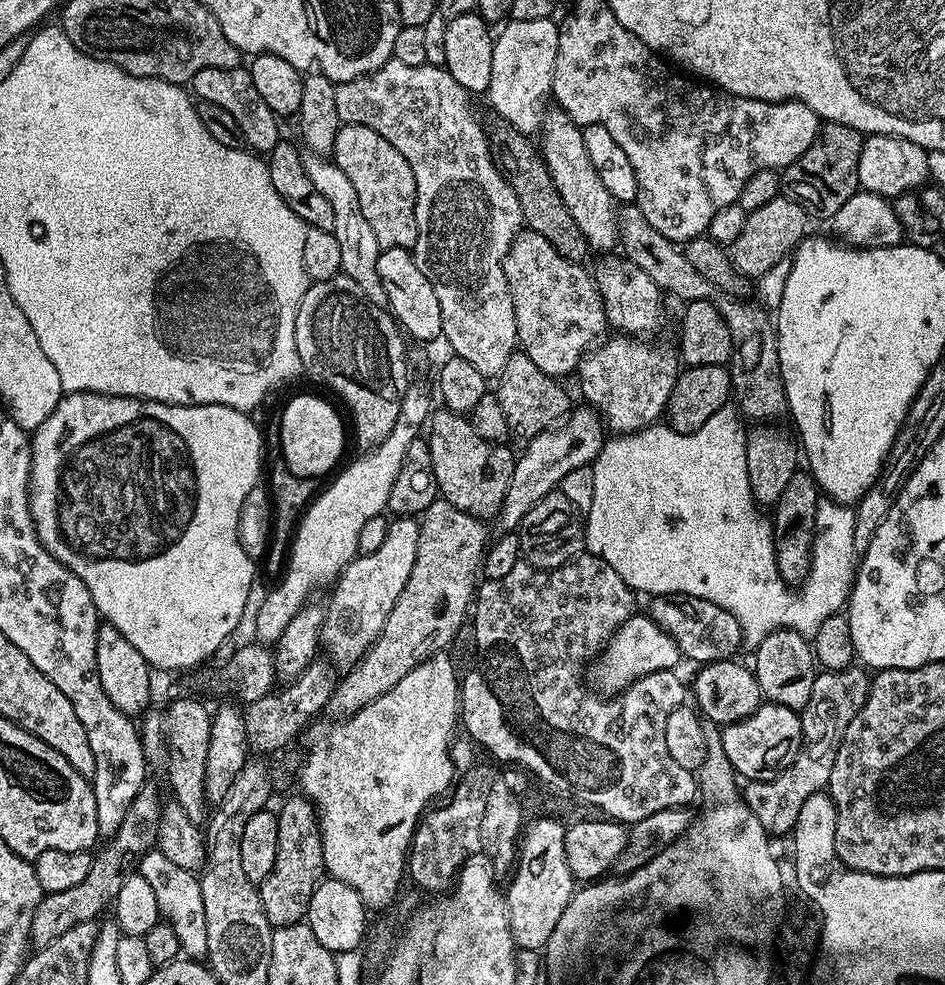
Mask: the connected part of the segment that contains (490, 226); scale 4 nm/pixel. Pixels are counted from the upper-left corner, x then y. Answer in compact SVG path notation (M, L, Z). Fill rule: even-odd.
M394 58L385 62L378 70L367 72L364 76L353 80L347 80L345 84L336 84L336 97L338 98L338 118L341 124L361 124L370 126L370 130L378 130L378 134L382 134L382 138L386 138L386 142L390 142L390 146L394 146L394 150L398 150L398 154L402 154L402 158L406 158L406 162L410 162L410 170L414 170L414 182L416 183L416 221L418 222L418 238L414 255L422 274L426 274L426 278L430 278L430 286L434 286L434 295L438 297L438 306L442 306L443 339L445 341L448 339L448 344L452 347L451 351L455 355L466 358L466 362L473 364L485 378L499 377L506 362L518 348L514 302L506 282L504 259L512 249L512 243L516 241L517 236L525 227L525 222L522 206L518 206L518 198L514 194L514 190L510 190L510 186L500 173L496 159L492 156L489 133L486 128L484 132L475 110L472 109L473 97L462 86L458 86L458 82L454 82L454 78L445 67L436 67L428 63L422 66L406 66L406 62L398 62Z

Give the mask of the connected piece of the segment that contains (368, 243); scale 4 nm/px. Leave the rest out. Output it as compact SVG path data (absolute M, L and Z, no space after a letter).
M308 154L304 156L304 165L310 182L314 182L314 187L324 195L326 202L330 202L331 208L334 209L332 233L334 238L338 238L338 246L342 253L341 273L354 278L354 282L362 286L364 293L375 304L387 305L386 290L382 286L382 278L378 278L378 258L382 249L378 238L374 238L374 229L370 227L370 222L366 222L366 217L362 215L362 206L358 202L357 192L354 191L354 182L350 182L350 178L346 178L346 174L342 174L340 167L331 159Z

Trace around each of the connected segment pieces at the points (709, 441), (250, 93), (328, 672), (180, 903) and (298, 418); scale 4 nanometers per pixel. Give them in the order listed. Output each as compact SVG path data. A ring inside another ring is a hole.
M729 402L714 414L697 432L676 432L673 428L668 427L667 423L657 422L648 428L642 429L641 432L630 432L627 434L616 434L611 438L605 439L602 450L591 463L594 470L594 503L586 514L586 523L584 529L584 543L587 551L591 555L602 558L614 566L615 572L622 577L622 582L632 588L633 593L648 592L649 597L654 596L697 596L706 598L722 610L730 610L734 618L744 631L744 644L749 649L756 649L776 628L789 628L798 634L809 638L816 635L818 626L826 622L838 611L841 611L848 603L848 597L852 595L852 584L856 581L856 570L858 567L858 553L854 550L854 518L856 517L855 507L839 504L836 500L821 498L816 505L818 514L816 515L816 531L814 533L814 551L812 554L812 565L808 571L808 577L799 585L798 590L793 590L782 578L782 574L776 565L776 542L772 539L772 525L767 519L760 517L761 509L758 507L754 494L750 490L750 478L746 470L746 428L743 428L740 409L735 403Z
M247 67L198 70L198 74L194 74L190 82L190 88L200 100L214 102L214 106L222 106L222 110L228 111L236 119L244 135L245 145L253 153L270 153L276 144L281 143L281 121L272 113L270 106L266 106L266 101L258 95L258 89L254 87L254 78Z
M317 658L310 666L306 666L306 670L302 670L300 677L292 684L277 687L258 698L258 702L244 704L244 729L249 749L256 754L282 751L300 731L301 735L319 717L316 716L319 712L325 711L337 683L337 669L331 663Z
M158 850L150 851L141 858L138 875L146 878L146 882L154 890L161 917L174 930L174 934L178 934L181 953L188 958L207 957L206 906L202 906L199 875L190 870L182 870L182 866L170 862L170 858L166 858L166 854Z
M294 397L285 406L278 427L284 461L294 474L309 478L321 478L324 475L327 477L341 463L340 455L344 452L344 424L340 421L335 406L327 404L322 397Z

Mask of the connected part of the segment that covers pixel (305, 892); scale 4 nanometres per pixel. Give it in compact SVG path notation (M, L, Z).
M295 794L276 812L278 822L278 854L274 870L258 885L262 910L273 929L301 923L308 915L310 898L325 875L320 825L316 823L316 810L312 801Z

